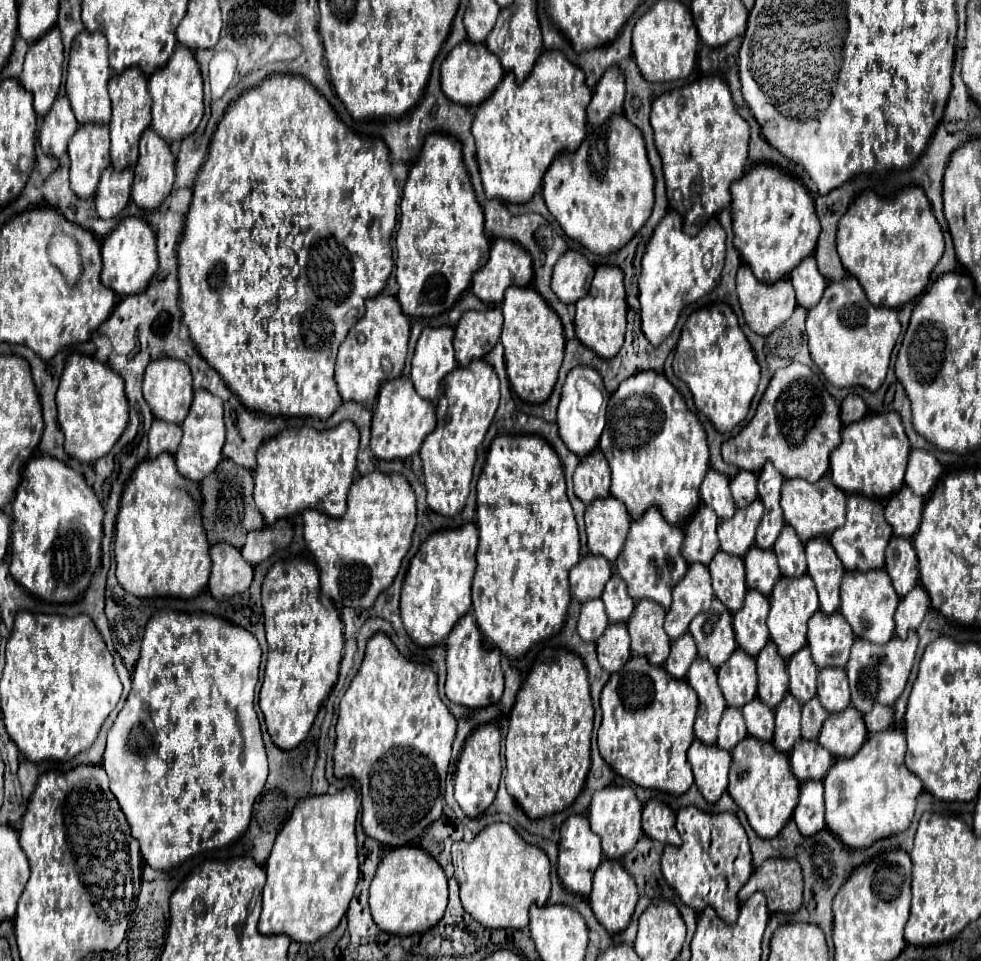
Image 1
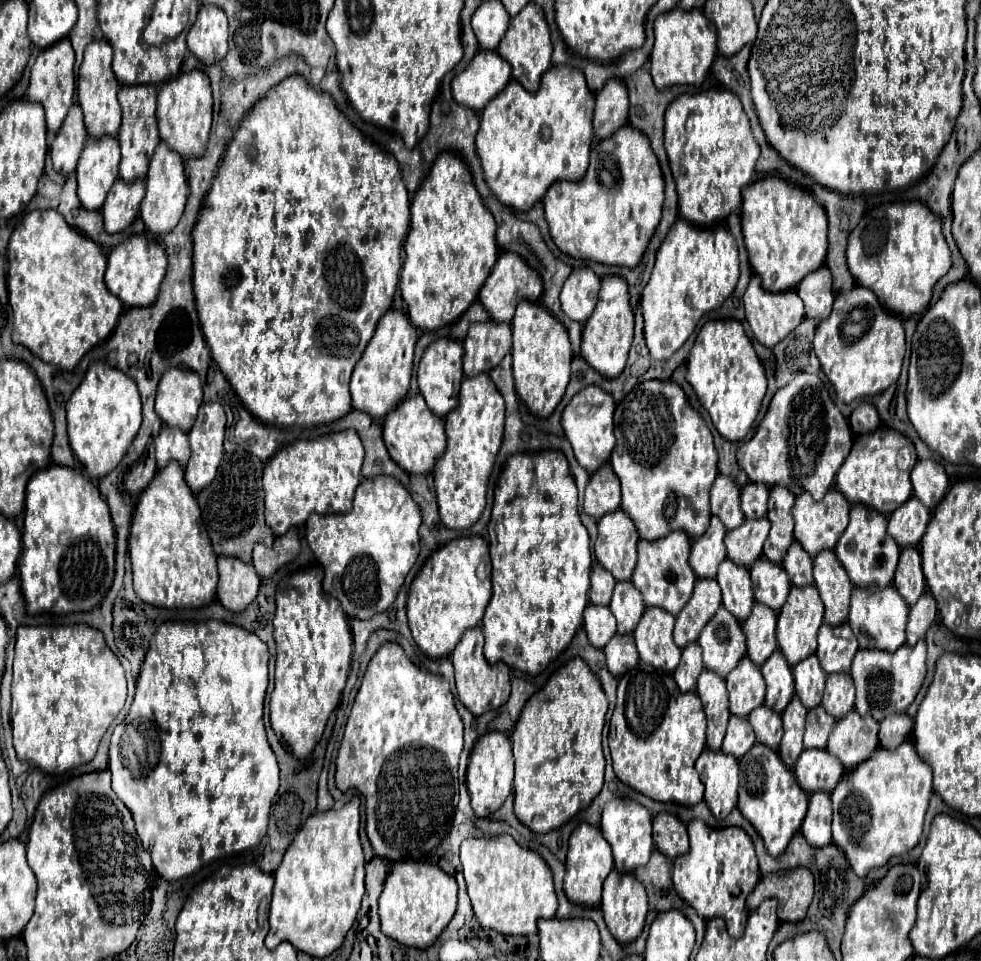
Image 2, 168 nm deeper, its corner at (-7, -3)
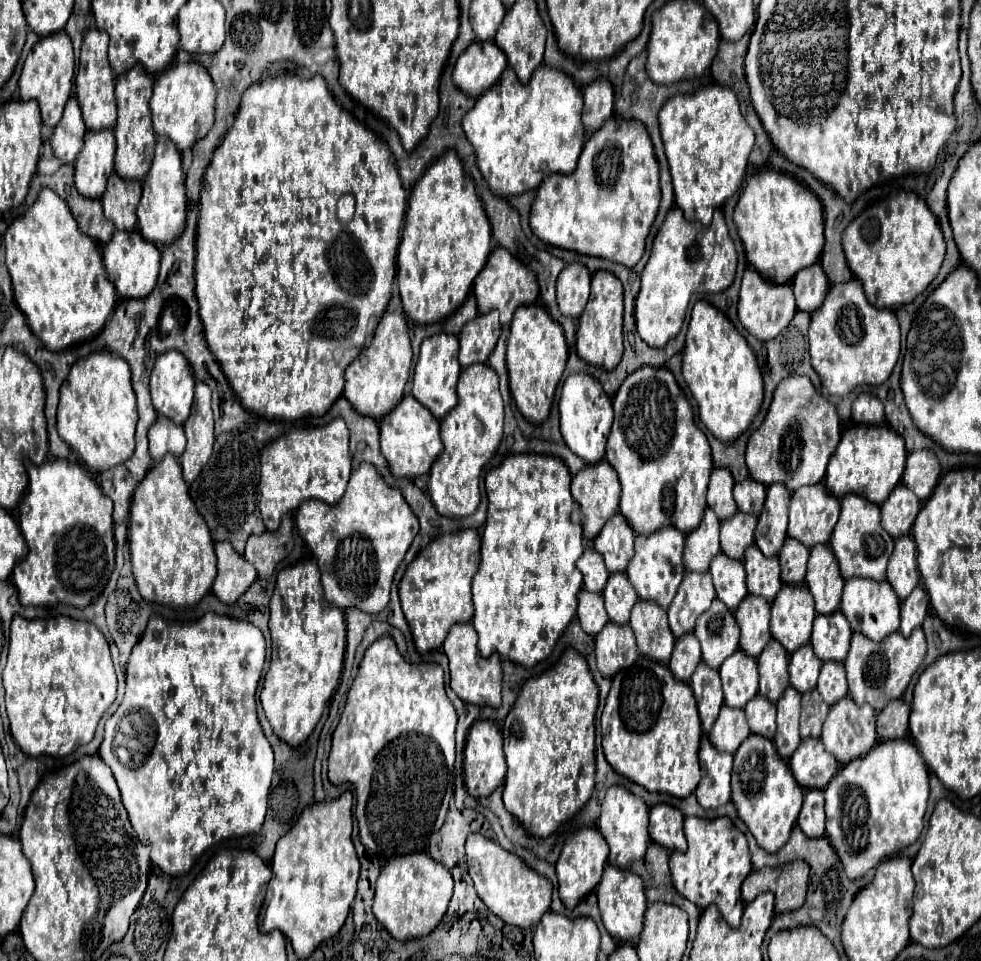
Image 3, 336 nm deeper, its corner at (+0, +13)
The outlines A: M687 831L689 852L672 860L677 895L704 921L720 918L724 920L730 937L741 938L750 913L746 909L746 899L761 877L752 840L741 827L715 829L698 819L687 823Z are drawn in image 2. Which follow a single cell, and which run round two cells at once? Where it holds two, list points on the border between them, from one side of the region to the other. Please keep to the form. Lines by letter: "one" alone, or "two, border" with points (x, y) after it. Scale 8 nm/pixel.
A: one

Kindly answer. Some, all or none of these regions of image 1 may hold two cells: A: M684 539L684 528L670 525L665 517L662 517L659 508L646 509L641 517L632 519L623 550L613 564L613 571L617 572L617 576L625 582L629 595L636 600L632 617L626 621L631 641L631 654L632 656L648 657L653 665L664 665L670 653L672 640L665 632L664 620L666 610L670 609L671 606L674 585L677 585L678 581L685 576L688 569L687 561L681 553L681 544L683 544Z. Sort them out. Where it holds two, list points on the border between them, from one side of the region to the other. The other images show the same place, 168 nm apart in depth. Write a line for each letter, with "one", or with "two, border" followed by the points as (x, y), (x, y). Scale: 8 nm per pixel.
A: two, border (636, 600), (649, 598), (666, 609)

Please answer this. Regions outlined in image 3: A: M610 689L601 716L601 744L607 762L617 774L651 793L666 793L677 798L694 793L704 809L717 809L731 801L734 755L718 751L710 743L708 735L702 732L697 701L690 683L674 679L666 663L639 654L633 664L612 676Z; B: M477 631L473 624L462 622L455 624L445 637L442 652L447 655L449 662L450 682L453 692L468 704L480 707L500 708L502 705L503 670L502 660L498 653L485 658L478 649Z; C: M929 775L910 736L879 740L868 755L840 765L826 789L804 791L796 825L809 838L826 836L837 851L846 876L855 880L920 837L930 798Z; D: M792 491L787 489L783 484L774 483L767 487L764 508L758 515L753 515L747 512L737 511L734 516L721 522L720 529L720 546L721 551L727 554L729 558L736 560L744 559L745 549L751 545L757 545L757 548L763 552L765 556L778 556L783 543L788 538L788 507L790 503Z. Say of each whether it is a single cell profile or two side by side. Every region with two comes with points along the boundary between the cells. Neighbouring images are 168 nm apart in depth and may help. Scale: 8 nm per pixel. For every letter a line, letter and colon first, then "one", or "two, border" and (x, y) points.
A: two, border (703, 734), (699, 739), (697, 749), (701, 776), (694, 792)
B: one
C: two, border (824, 790), (824, 832), (826, 835)
D: two, border (758, 515), (753, 532), (754, 544)

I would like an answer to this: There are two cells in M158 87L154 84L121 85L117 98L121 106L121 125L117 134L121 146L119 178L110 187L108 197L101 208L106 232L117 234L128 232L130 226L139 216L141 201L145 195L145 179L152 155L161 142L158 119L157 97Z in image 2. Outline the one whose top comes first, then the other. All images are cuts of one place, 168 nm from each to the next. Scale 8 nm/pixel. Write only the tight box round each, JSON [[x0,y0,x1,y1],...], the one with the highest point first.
[[117,84,161,184],[101,178,145,234]]

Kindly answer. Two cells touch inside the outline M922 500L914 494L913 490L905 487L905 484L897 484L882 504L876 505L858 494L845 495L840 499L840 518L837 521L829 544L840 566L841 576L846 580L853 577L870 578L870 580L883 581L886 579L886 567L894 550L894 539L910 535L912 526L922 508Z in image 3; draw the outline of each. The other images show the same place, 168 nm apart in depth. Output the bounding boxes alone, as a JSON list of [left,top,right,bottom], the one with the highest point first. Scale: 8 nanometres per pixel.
[[880,484,922,539],[828,494,894,581]]

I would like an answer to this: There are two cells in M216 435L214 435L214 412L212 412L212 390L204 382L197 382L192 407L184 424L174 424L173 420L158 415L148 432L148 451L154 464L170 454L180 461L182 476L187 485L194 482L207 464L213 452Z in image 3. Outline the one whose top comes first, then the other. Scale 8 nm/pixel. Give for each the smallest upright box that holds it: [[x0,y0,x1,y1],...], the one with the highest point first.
[[179,382,216,485],[148,415,186,464]]

